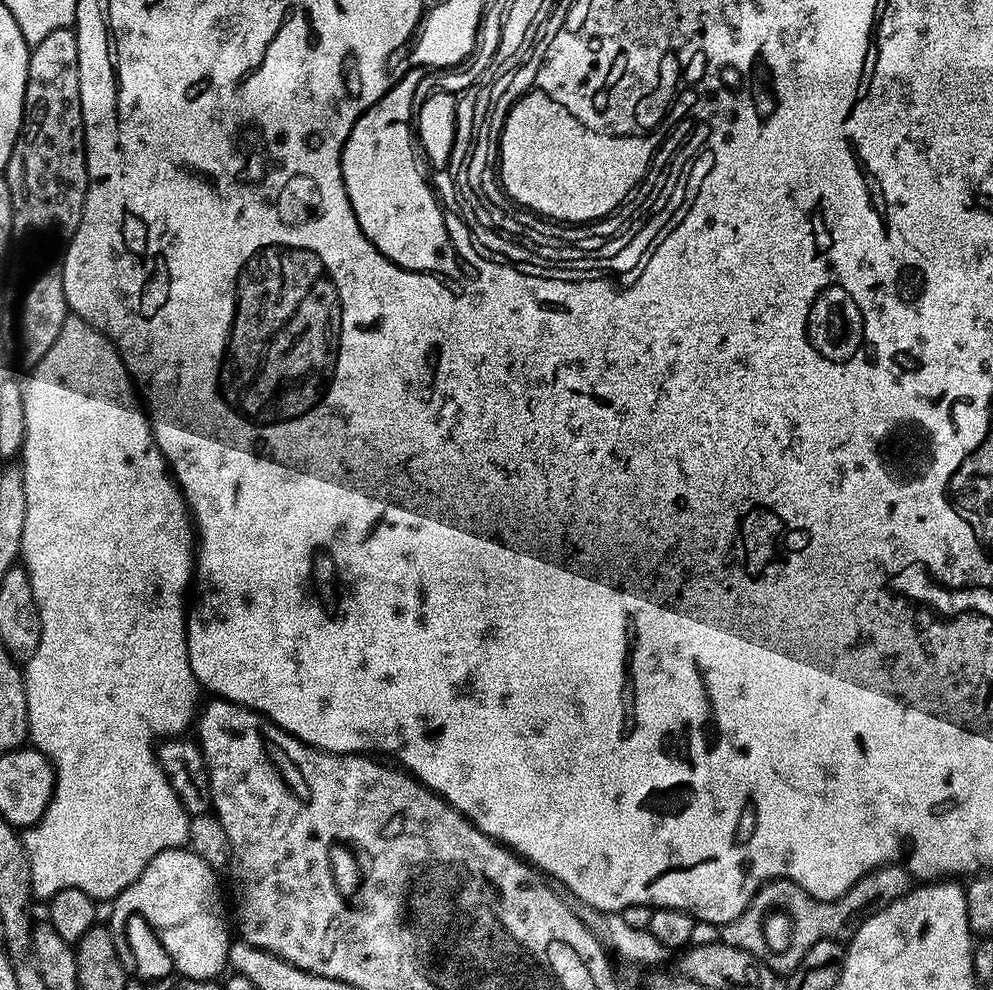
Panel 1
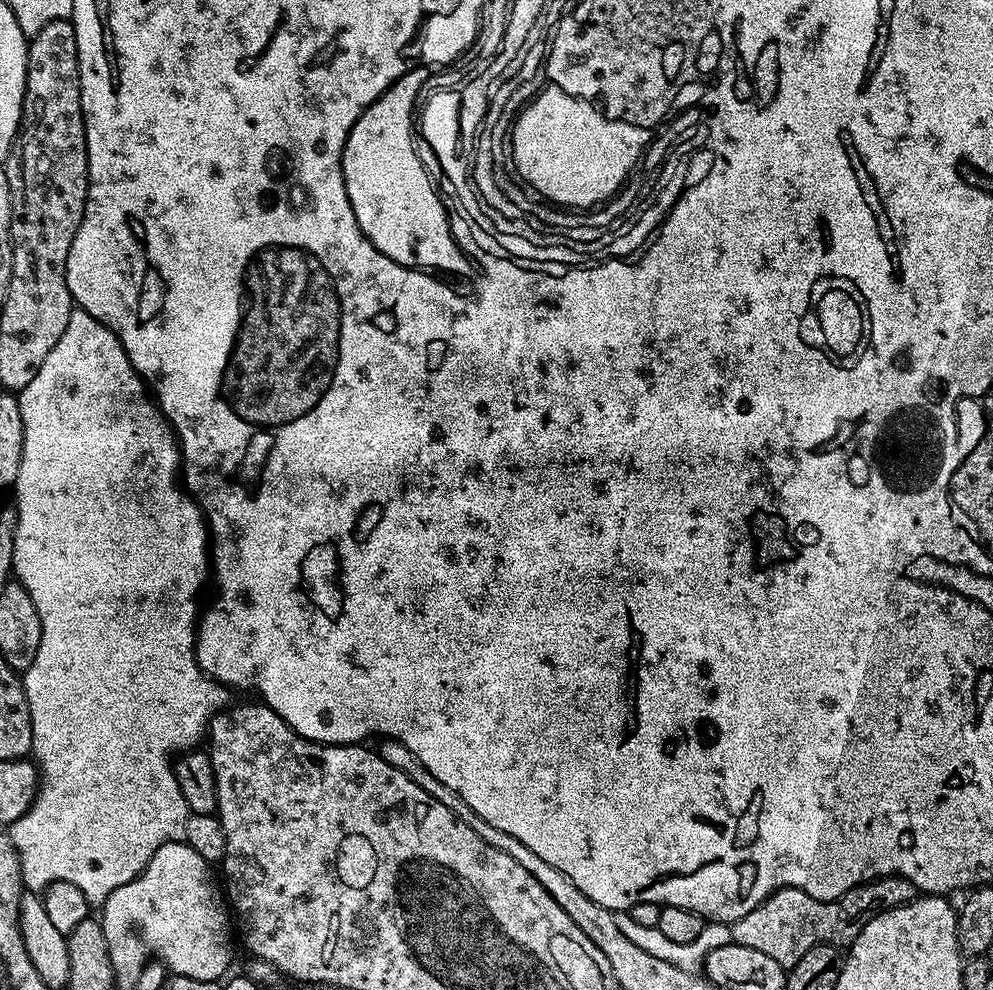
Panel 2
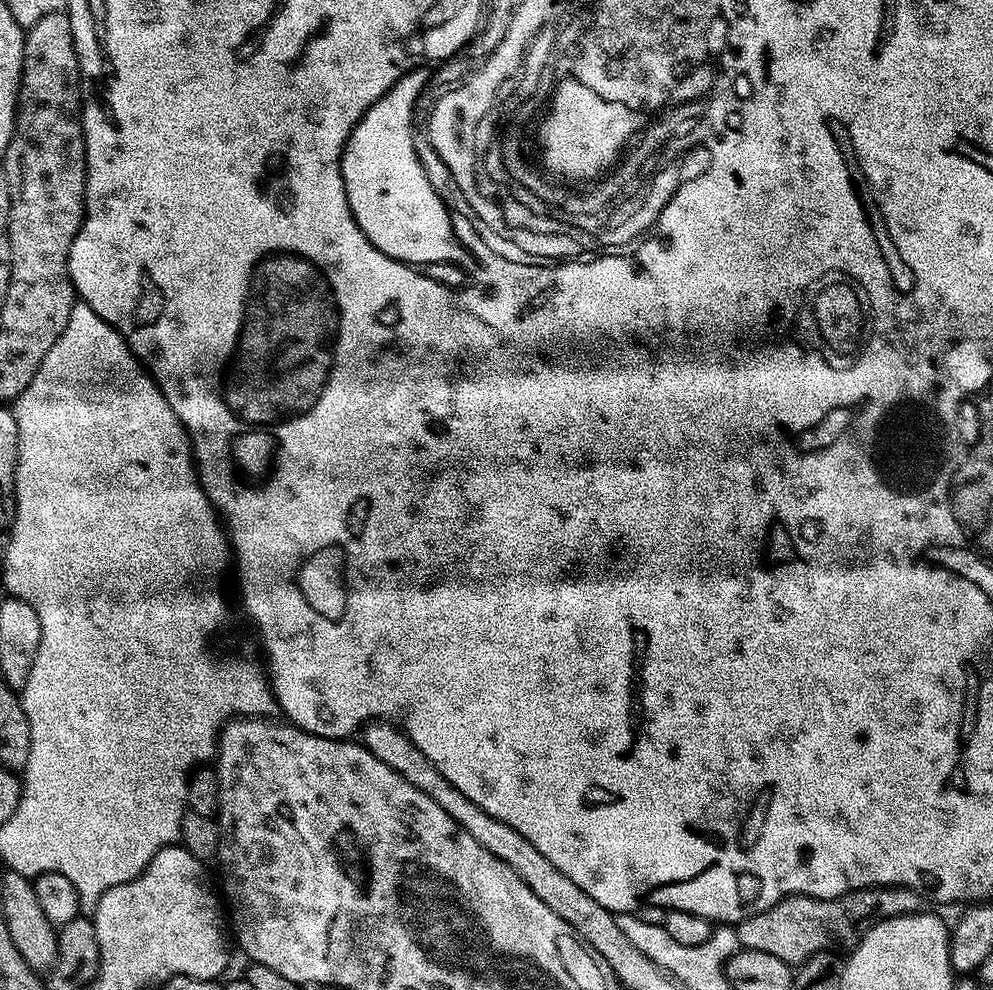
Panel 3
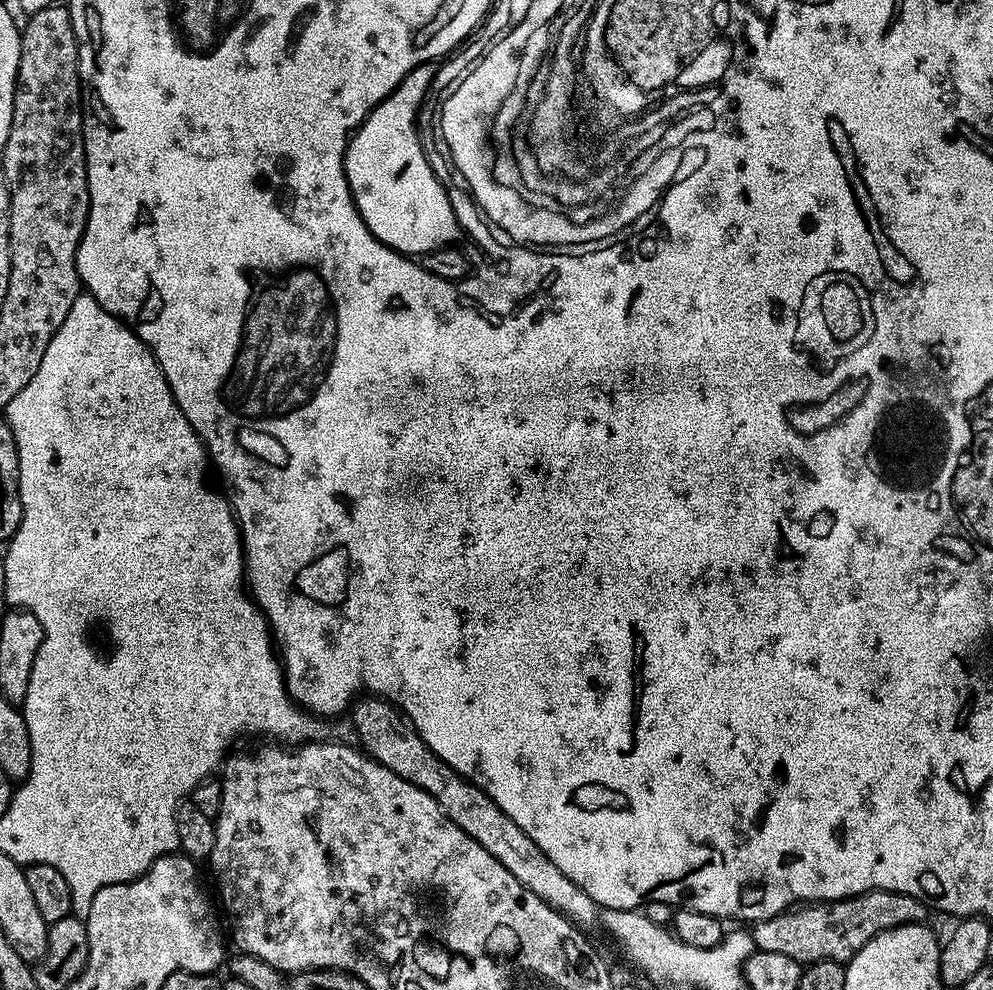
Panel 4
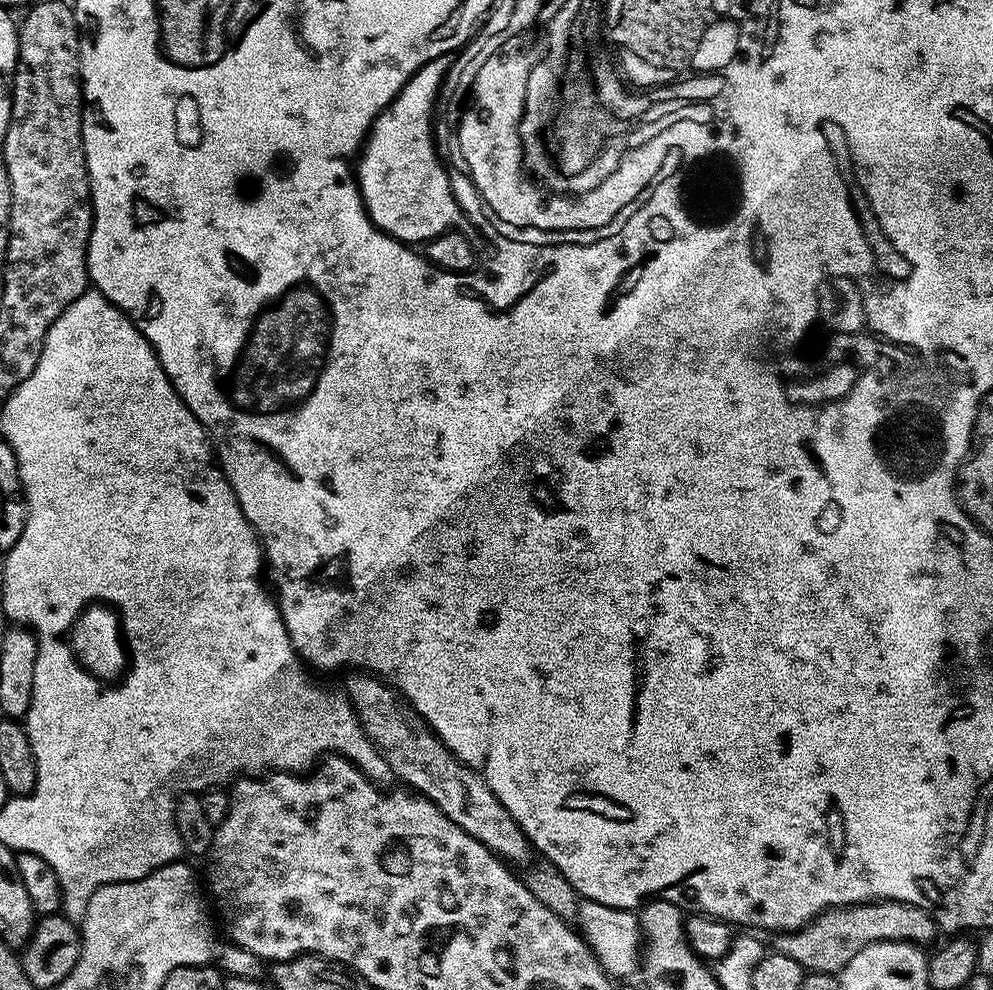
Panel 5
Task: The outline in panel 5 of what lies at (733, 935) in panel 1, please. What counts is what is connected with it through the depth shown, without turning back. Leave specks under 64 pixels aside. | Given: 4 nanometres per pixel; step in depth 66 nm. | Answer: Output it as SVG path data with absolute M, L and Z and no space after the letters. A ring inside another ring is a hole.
M868 900L865 904L843 904L840 908L828 908L824 912L819 912L816 917L811 920L808 924L803 924L800 928L795 928L792 932L781 932L775 937L776 948L775 951L779 955L785 956L786 958L794 958L794 962L798 962L808 972L830 972L833 974L839 974L844 967L851 962L851 960L861 952L866 950L866 946L870 946L874 942L890 942L891 940L911 940L921 946L927 945L927 940L932 940L938 933L938 925L936 919L932 917L926 910L922 910L918 906L910 906L909 904L903 904L897 900Z

